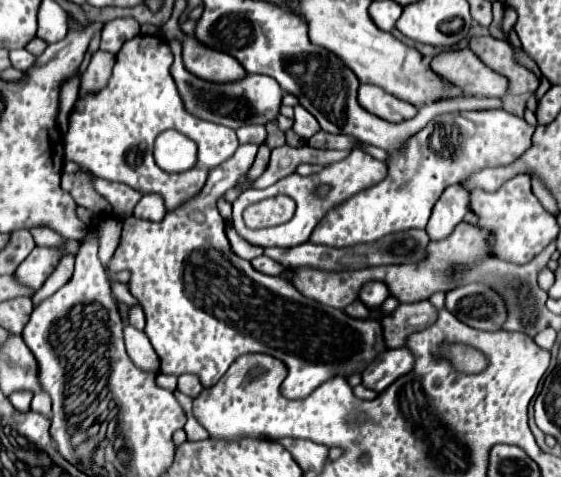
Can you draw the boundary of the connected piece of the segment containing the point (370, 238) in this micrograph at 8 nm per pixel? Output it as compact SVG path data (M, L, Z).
M505 110L441 114L413 136L401 156L389 156L389 172L383 184L375 184L373 188L351 196L347 204L331 208L331 212L327 212L315 226L309 240L313 244L345 248L373 244L403 230L425 228L435 202L449 184L463 182L465 176L481 168L515 162L531 146L533 132L533 126Z

